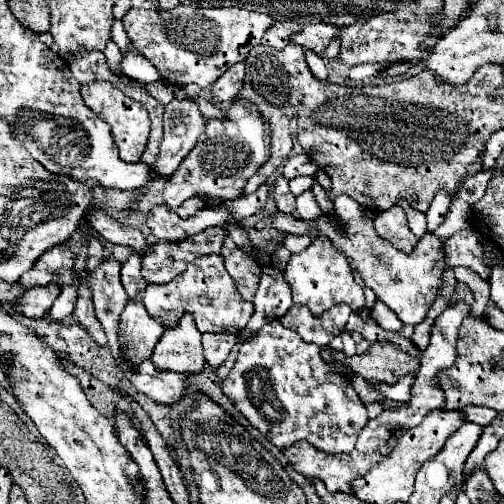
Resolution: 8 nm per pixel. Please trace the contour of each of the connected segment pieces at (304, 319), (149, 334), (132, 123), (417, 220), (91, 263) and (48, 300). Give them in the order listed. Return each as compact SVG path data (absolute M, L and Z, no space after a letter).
M293 305L281 317L281 323L289 329L295 329L303 337L303 341L325 347L331 343L333 337L337 337L345 329L349 315L351 315L349 305L335 305L323 315L313 315L307 307Z
M131 299L119 319L119 335L123 337L123 355L129 363L137 365L151 357L153 347L157 345L163 333L163 325L155 321L139 299Z
M93 81L89 85L83 85L83 99L87 101L87 107L91 107L105 123L111 125L111 135L115 139L115 145L119 149L119 156L127 163L140 161L141 153L145 151L147 139L149 139L149 113L143 107L143 103L133 101L131 97L123 95L117 87L105 81Z
M399 201L399 205L401 205L401 207L405 209L405 213L407 213L407 221L409 221L411 231L421 237L421 235L423 235L423 217L425 217L425 213L413 209L407 201Z
M95 237L93 241L89 241L89 259L85 265L85 271L91 273L91 269L95 269L95 265L99 265L99 261L103 261L103 243L99 237Z
M53 281L49 285L43 285L43 287L25 289L21 299L11 303L11 309L15 313L23 313L25 317L43 317L51 309L59 291L61 291L61 287Z

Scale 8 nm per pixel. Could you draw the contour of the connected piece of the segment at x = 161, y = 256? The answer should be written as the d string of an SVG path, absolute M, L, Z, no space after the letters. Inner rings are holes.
M211 227L195 237L187 237L177 243L159 241L153 245L151 253L143 255L143 269L141 275L147 283L167 283L175 275L179 275L191 261L203 255L221 253L221 245L227 233L223 227ZM173 247L173 249L171 249Z

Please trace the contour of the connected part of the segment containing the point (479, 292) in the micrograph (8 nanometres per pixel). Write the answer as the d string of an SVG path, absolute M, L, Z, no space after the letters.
M455 267L455 277L457 277L457 281L467 283L471 287L471 291L475 293L475 303L471 305L471 315L481 317L485 311L485 305L489 301L489 283L467 267Z

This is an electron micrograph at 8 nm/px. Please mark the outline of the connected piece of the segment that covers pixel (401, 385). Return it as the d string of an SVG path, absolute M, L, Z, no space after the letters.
M407 375L401 381L397 381L395 385L373 385L373 389L379 391L387 399L393 399L393 401L399 401L399 403L407 403L413 379L415 379L413 375Z

